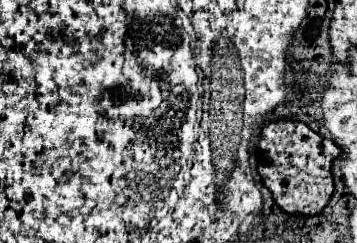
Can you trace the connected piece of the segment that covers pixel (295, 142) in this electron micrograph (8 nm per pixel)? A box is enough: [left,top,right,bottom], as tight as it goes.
[257,121,341,215]

